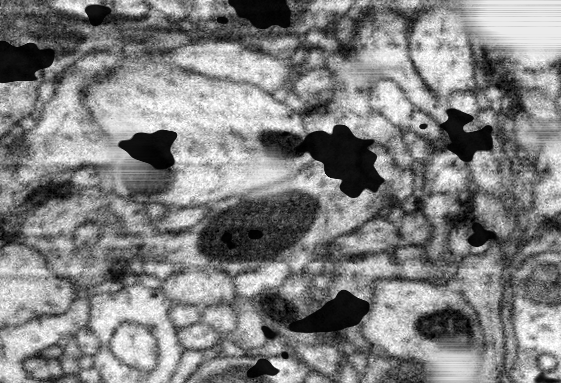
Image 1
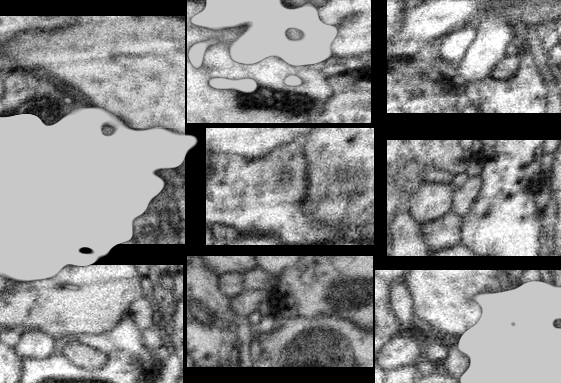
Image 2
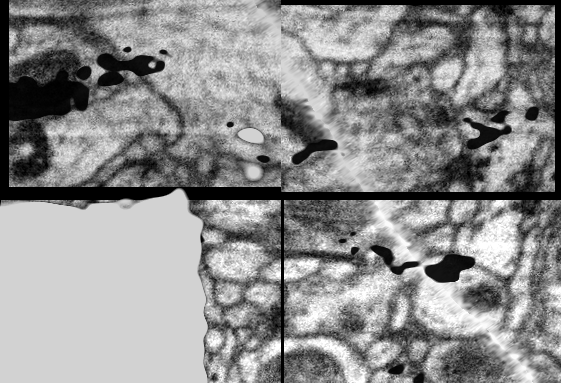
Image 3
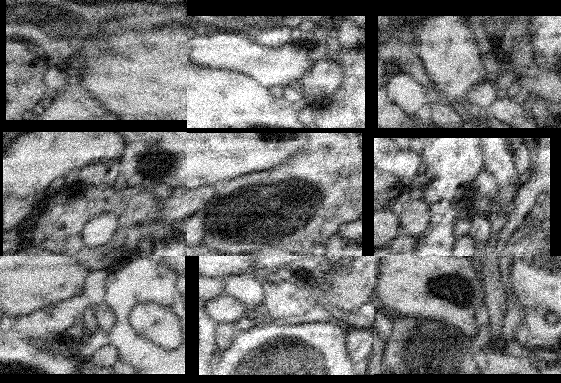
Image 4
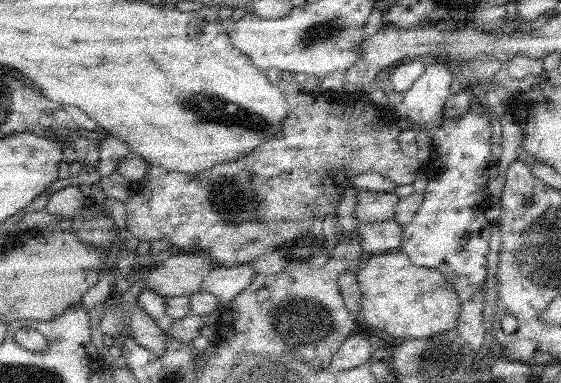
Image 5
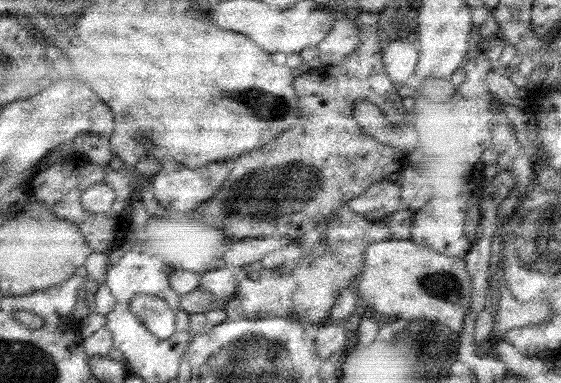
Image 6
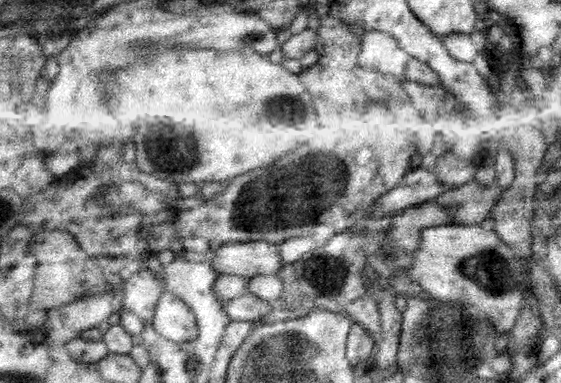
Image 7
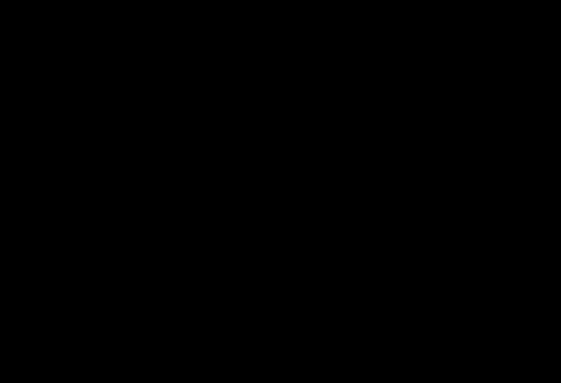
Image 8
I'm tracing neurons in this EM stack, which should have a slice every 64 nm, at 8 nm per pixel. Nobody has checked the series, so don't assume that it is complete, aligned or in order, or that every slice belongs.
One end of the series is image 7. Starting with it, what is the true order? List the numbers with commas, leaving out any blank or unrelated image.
7, 1, 4, 6, 3, 2, 5

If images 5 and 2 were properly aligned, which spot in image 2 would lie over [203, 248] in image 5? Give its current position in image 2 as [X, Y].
[265, 231]

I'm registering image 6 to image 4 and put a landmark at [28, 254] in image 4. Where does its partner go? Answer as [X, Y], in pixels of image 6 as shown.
[27, 215]

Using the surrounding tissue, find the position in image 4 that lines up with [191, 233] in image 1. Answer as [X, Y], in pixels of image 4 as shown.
[191, 217]

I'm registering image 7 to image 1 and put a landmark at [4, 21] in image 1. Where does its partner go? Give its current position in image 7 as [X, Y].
[1, 8]

